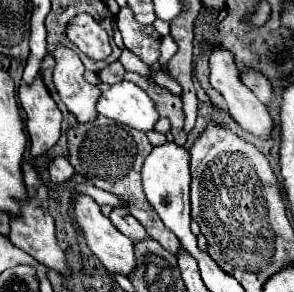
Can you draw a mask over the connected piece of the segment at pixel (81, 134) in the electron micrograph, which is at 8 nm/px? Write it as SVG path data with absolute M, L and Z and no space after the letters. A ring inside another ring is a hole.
M96 116L92 122L76 122L74 126L68 128L68 152L70 152L68 160L72 168L76 170L76 174L86 178L96 188L102 188L122 198L128 204L130 214L136 216L140 224L144 224L148 236L160 242L168 252L176 254L176 250L180 248L180 240L176 240L176 236L172 236L172 232L164 228L162 220L156 216L154 208L148 204L142 190L140 166L144 158L150 154L150 150L152 150L152 144L148 142L144 132L128 128L124 124L116 124L114 120L108 120L106 116ZM130 154L134 154L132 164L130 164Z

